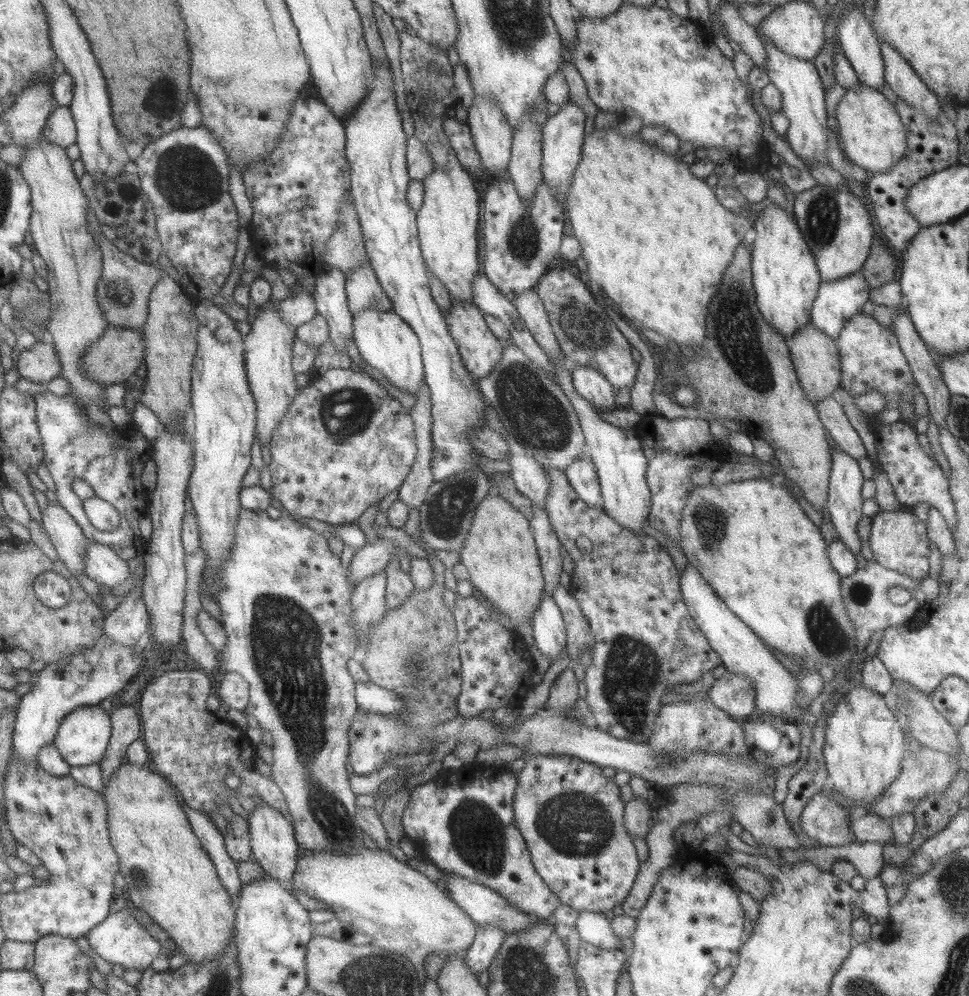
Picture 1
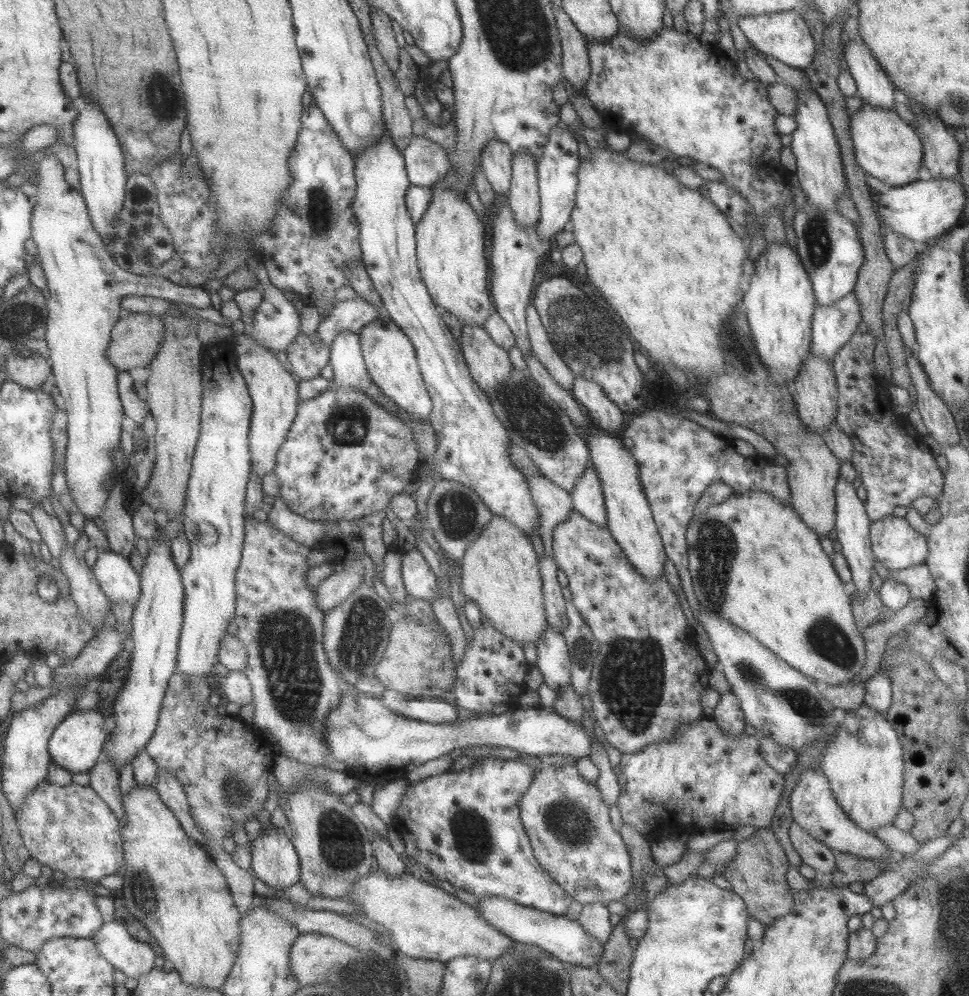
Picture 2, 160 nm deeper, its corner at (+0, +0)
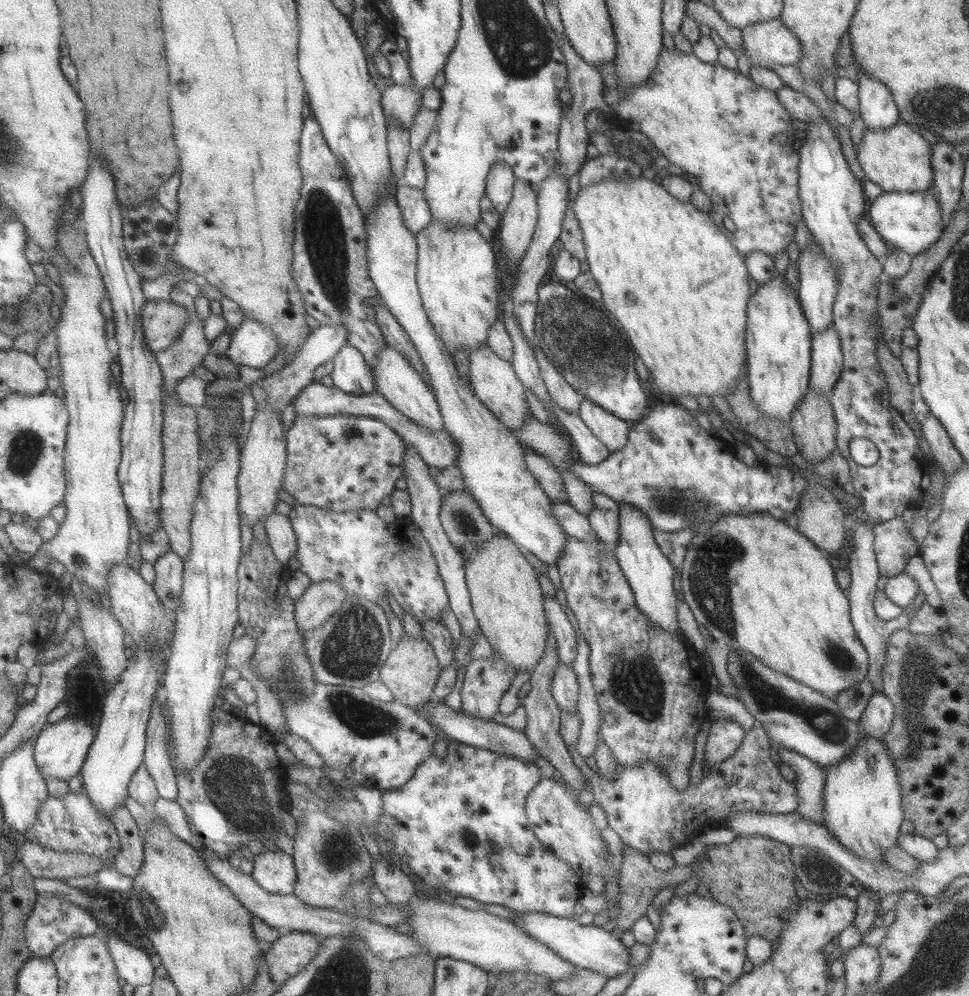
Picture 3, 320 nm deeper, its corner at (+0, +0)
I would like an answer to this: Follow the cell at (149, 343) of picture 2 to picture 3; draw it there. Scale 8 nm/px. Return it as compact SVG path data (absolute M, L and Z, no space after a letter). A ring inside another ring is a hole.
M170 299L148 301L143 309L143 328L147 342L156 352L169 349L190 324L191 312Z

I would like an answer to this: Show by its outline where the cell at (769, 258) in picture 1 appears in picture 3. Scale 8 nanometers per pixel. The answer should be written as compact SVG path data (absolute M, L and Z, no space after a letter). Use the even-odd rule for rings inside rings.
M776 275L763 286L757 286L746 304L746 333L744 334L746 348L746 370L749 382L749 399L758 412L768 418L774 418L779 423L789 425L795 407L801 403L803 395L808 390L810 372L810 346L812 334L809 325L799 308L795 291L791 291L784 283L783 275Z

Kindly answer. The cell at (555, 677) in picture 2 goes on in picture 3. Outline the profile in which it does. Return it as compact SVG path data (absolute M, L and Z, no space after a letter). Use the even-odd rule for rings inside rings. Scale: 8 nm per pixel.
M558 662L551 679L551 694L556 706L563 712L576 712L578 682L571 666Z

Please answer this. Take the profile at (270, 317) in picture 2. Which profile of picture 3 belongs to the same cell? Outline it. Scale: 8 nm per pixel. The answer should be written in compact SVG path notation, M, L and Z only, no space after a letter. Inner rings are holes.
M252 318L231 334L225 354L233 363L262 370L278 353L276 336Z

